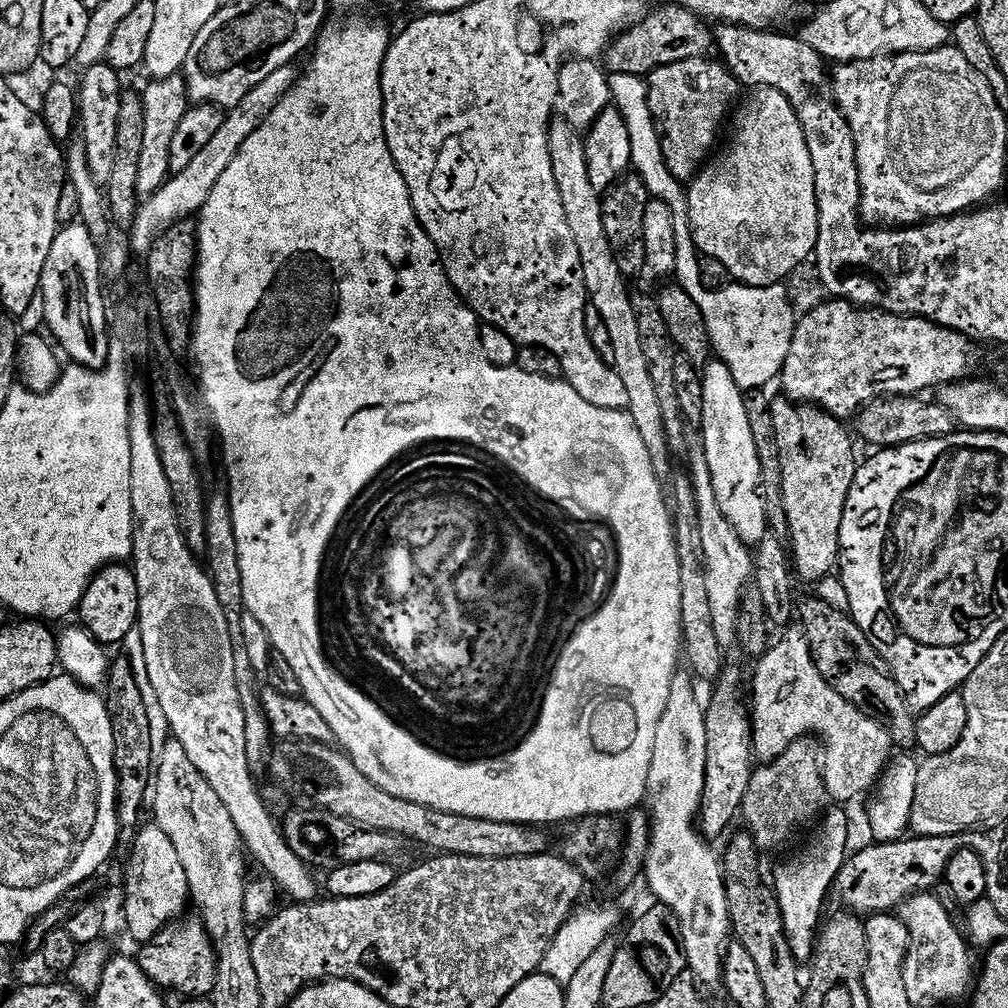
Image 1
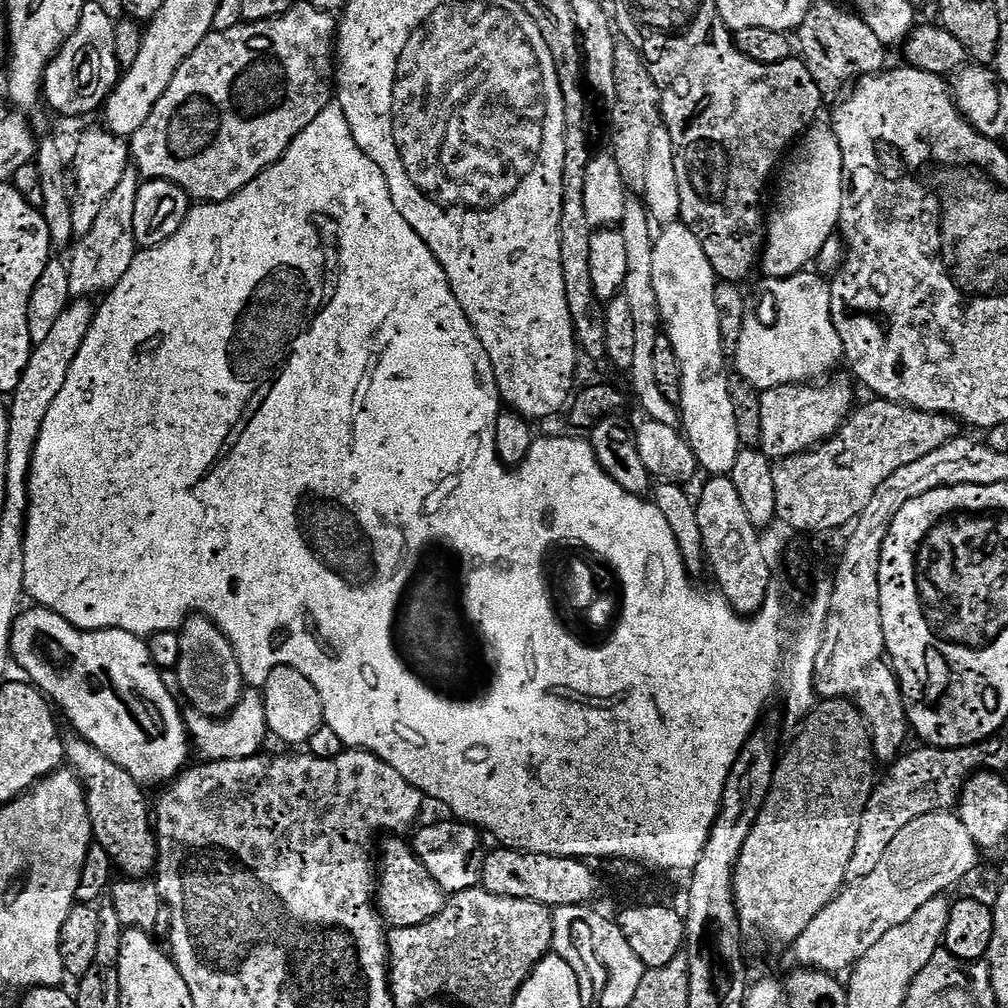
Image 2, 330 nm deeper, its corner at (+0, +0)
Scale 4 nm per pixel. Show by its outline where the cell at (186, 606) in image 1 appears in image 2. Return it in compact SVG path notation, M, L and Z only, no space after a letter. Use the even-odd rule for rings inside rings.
M199 614L189 615L178 633L180 641L174 675L178 692L180 687L179 695L188 699L187 707L193 712L201 712L212 719L227 717L244 693L240 667L231 644L208 617Z

